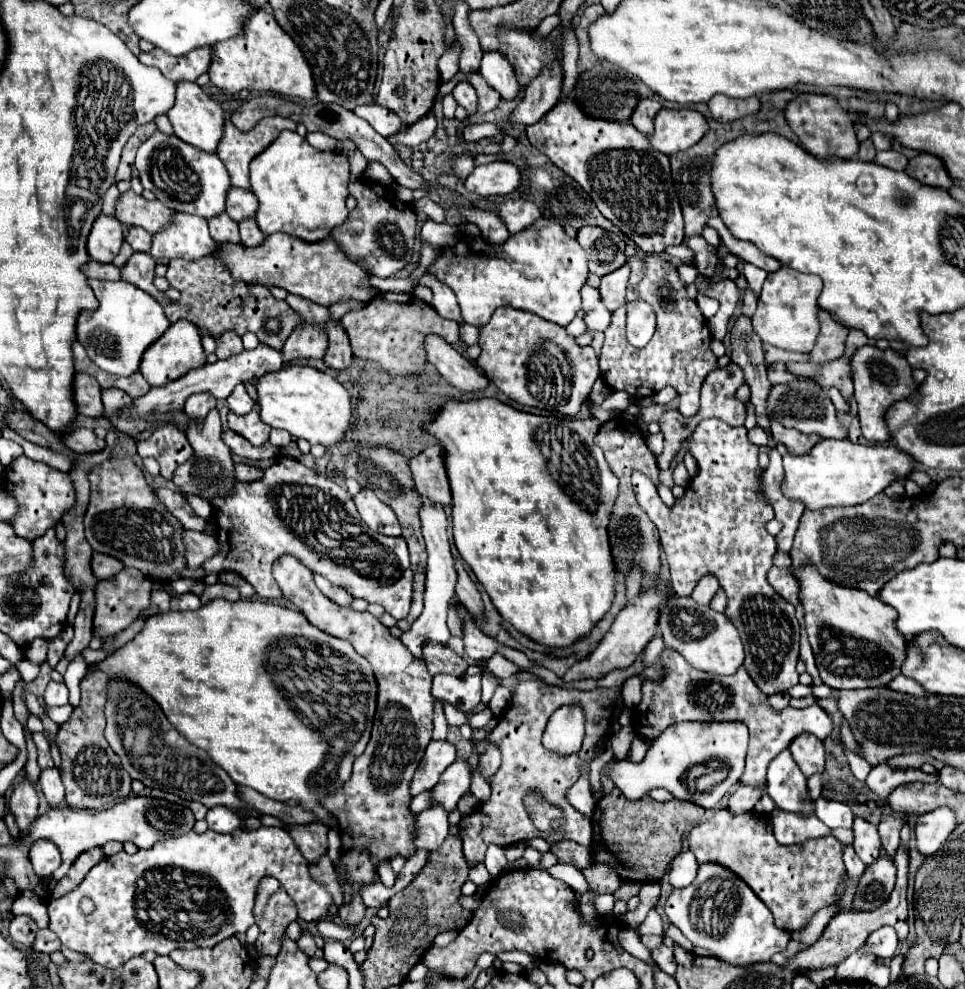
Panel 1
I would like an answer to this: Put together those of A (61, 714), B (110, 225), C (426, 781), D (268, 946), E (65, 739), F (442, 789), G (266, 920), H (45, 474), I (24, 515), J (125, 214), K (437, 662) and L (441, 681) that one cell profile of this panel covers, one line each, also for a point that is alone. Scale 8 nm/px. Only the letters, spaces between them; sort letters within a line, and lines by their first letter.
A
B
C
D G
E
F
H I
J
K
L

